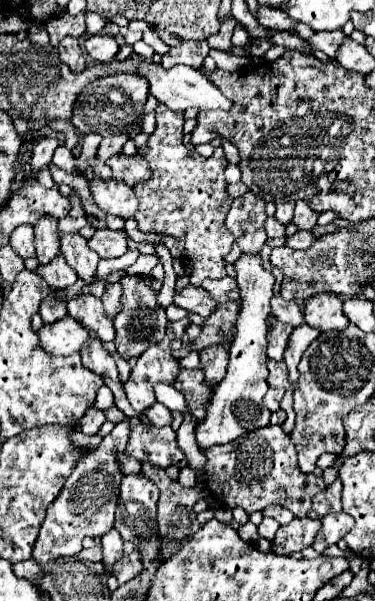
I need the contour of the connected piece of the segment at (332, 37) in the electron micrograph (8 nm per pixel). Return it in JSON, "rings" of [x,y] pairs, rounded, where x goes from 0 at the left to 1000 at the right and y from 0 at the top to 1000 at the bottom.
{"rings":[[[888,50],[888,53],[840,53],[835,63],[824,63],[819,70],[835,80],[845,80],[845,83],[867,87],[872,93],[893,97],[893,87],[904,80],[904,70],[915,70],[915,63],[920,63],[920,57],[909,50]]]}

